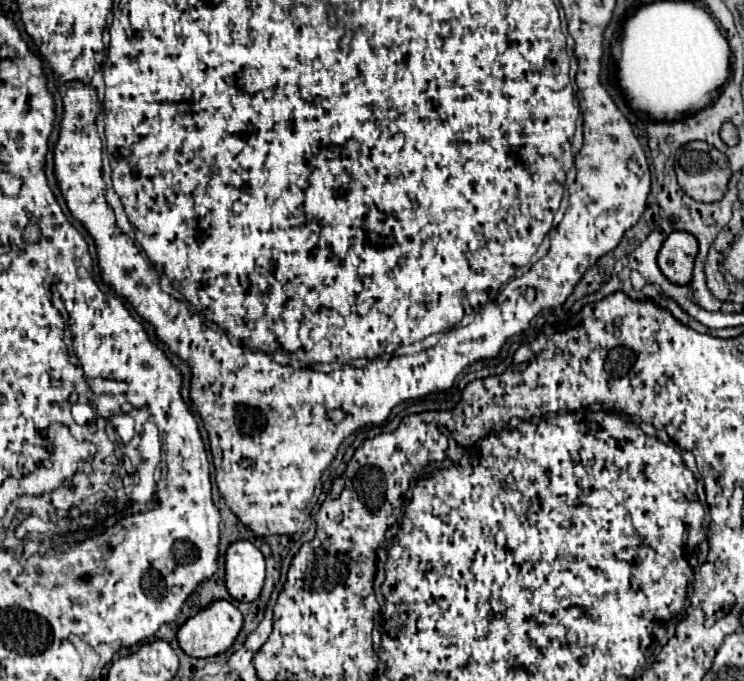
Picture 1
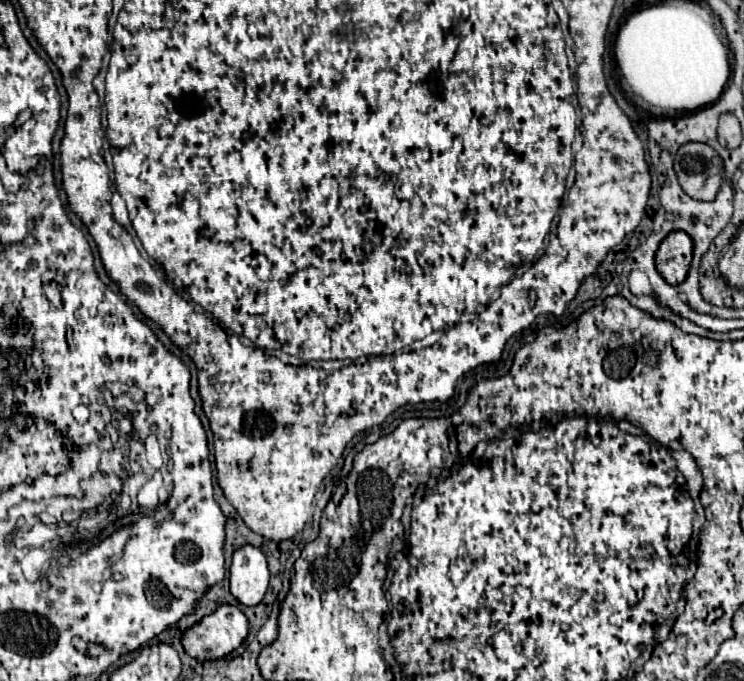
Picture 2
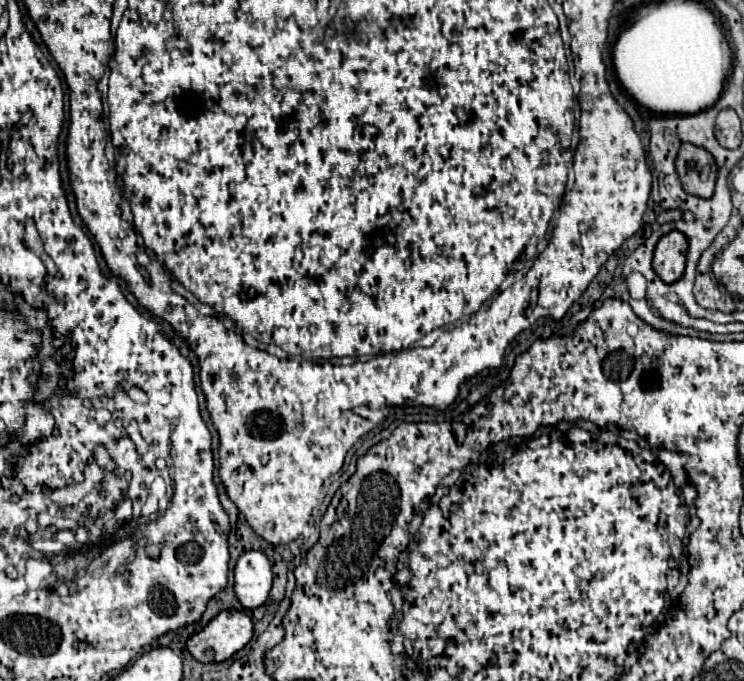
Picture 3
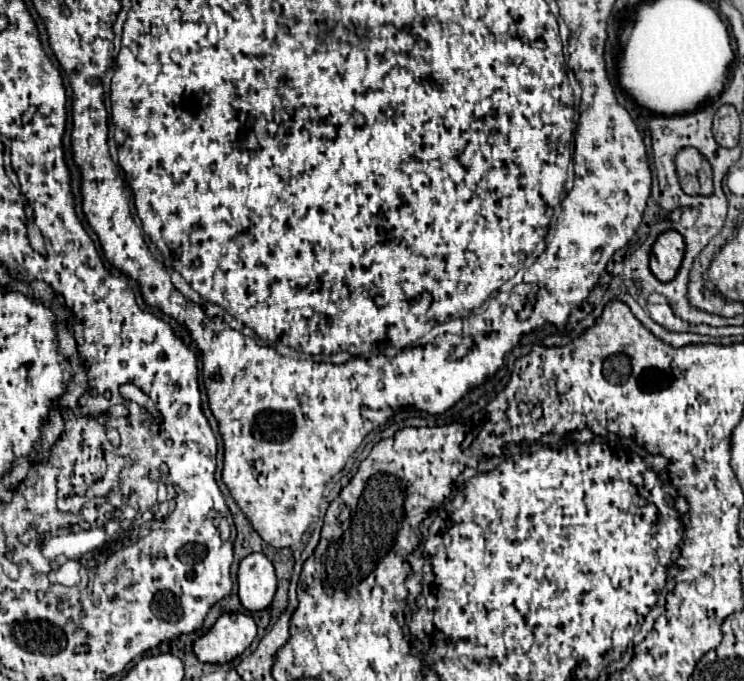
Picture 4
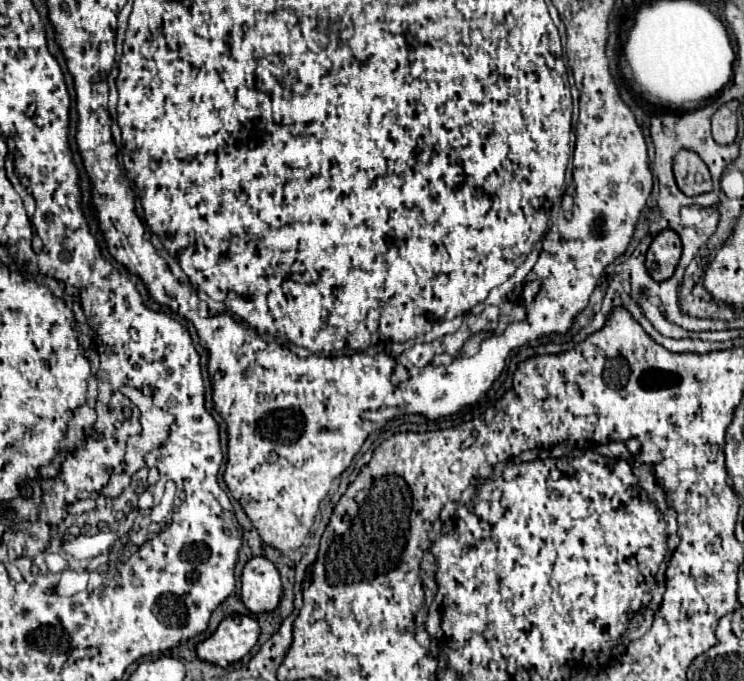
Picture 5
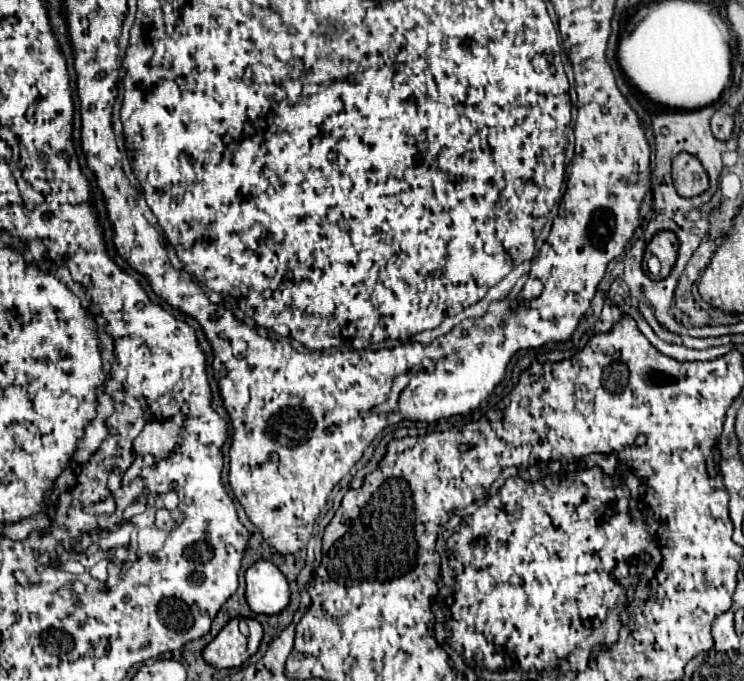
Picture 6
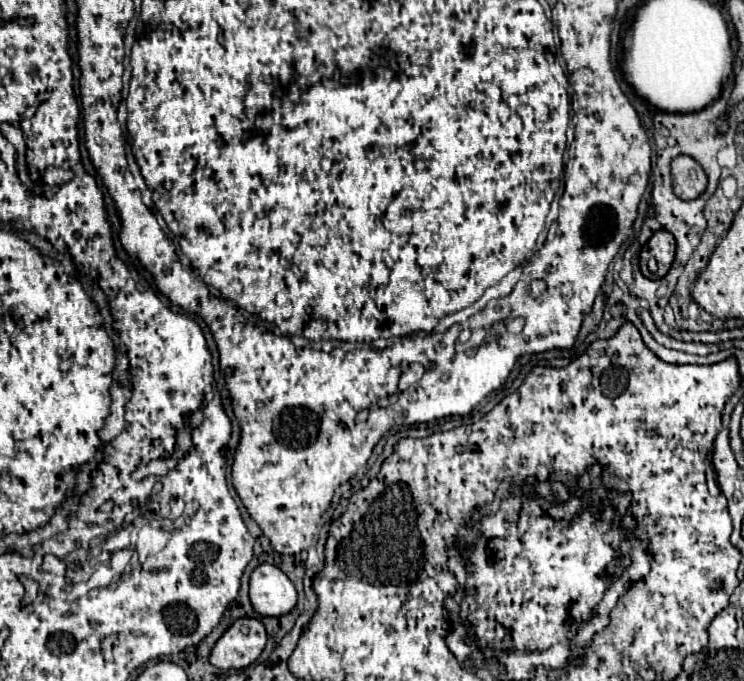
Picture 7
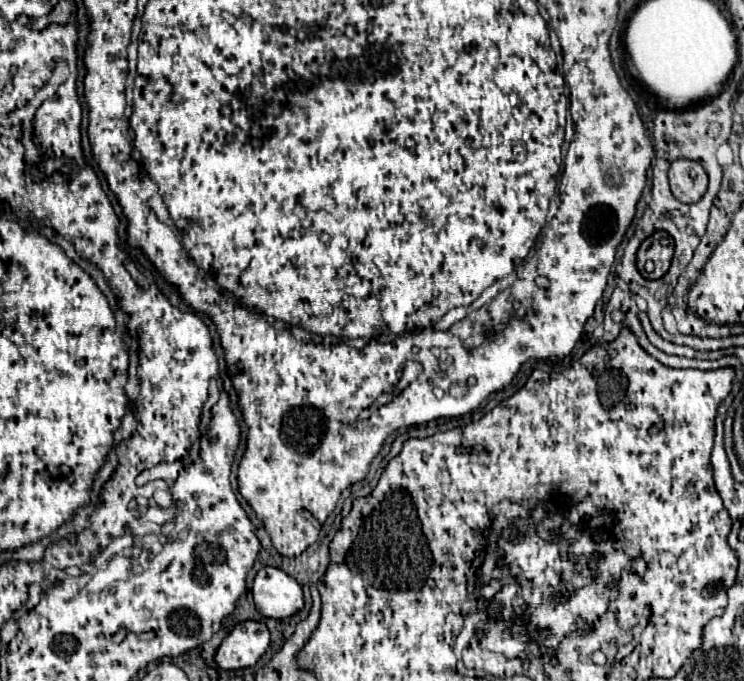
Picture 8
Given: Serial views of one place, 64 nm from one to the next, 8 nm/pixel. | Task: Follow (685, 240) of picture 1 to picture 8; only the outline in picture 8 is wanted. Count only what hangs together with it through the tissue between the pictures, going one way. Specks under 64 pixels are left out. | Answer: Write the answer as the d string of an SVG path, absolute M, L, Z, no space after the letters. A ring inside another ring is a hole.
M654 232L652 236L648 236L640 250L638 250L638 270L642 272L642 276L654 280L654 278L662 278L668 268L670 268L670 262L672 262L672 254L674 254L674 246L672 246L672 240L670 240L670 234L668 232ZM646 260L652 260L654 262L654 272L648 274L644 270L644 264Z

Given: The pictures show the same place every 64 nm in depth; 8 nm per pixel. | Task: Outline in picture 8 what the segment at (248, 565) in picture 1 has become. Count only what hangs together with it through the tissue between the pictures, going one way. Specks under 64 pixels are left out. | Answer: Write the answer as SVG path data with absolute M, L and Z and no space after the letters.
M274 566L258 570L252 584L256 610L266 618L288 618L304 608L300 584Z

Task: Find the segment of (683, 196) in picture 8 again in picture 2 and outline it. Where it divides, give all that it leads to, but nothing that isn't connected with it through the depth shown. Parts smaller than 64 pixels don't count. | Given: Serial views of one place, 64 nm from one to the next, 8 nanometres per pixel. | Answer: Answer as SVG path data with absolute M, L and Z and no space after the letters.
M688 142L674 158L674 172L690 198L712 202L724 180L724 162L708 144Z

